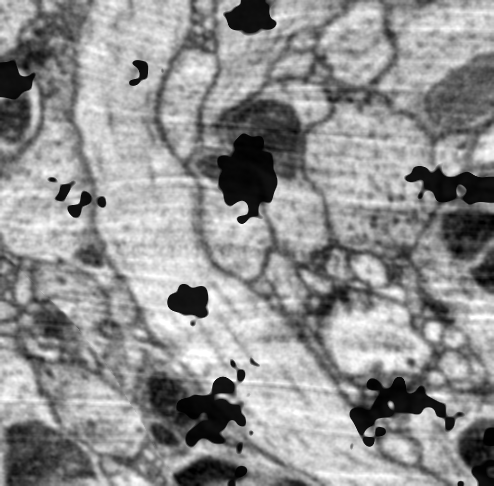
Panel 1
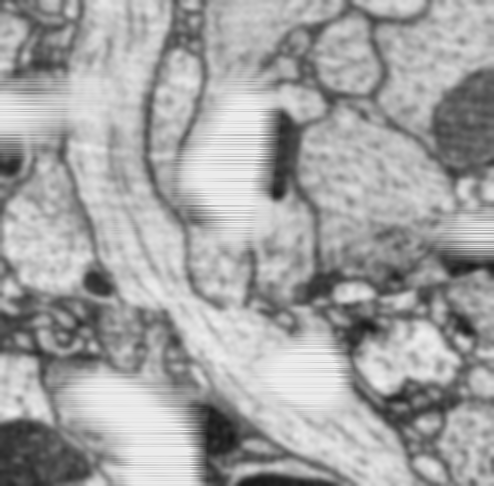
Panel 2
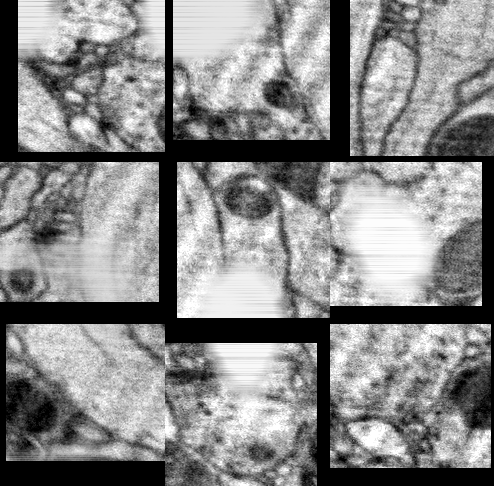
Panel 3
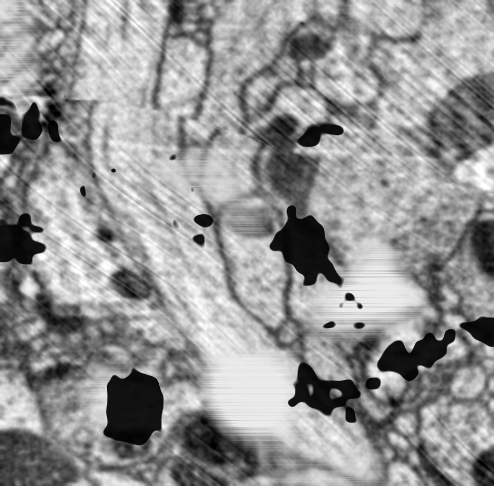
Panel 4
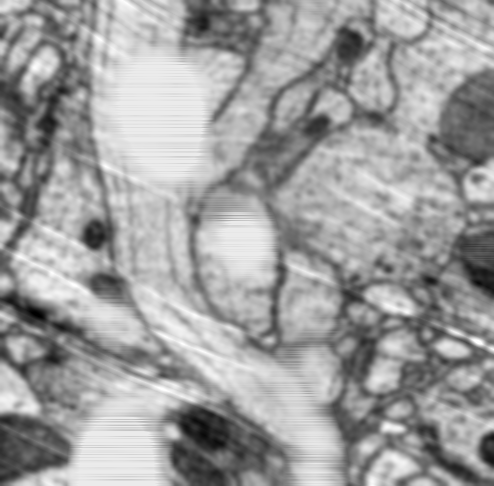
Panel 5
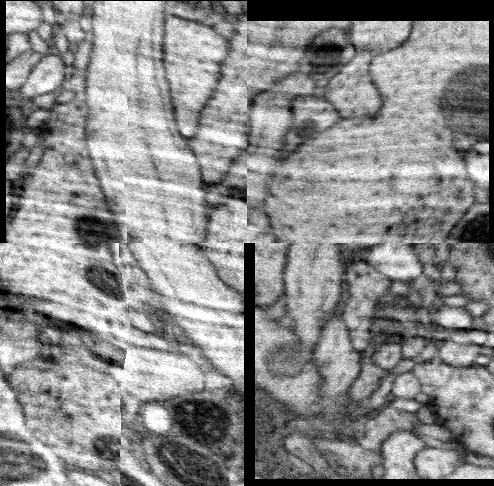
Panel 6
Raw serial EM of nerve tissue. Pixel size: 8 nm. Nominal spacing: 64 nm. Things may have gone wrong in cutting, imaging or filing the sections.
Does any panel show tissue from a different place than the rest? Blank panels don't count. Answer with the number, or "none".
none

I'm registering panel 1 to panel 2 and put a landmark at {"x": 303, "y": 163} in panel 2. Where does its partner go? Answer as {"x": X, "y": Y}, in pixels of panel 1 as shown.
{"x": 308, "y": 162}

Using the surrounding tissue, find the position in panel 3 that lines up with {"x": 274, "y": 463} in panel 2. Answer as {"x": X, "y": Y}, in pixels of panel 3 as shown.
{"x": 93, "y": 446}

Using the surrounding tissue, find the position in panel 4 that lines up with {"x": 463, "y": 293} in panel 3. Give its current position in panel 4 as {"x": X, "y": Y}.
{"x": 463, "y": 147}

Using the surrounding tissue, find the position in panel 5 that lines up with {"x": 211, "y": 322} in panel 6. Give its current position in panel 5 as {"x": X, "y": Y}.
{"x": 213, "y": 351}

